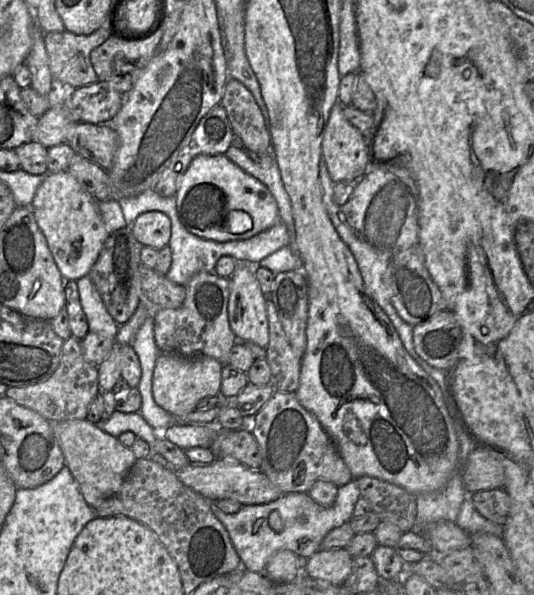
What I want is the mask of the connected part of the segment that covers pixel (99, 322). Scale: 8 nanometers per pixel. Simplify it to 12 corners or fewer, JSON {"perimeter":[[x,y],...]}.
{"perimeter":[[90,277],[76,280],[89,332],[115,339],[119,326]]}

